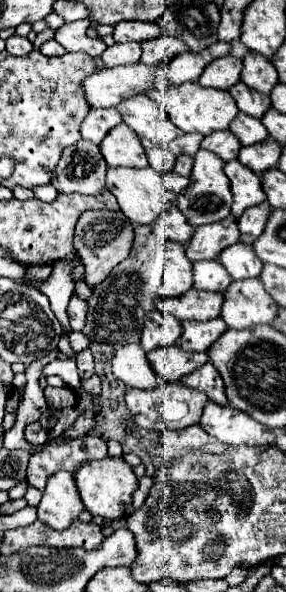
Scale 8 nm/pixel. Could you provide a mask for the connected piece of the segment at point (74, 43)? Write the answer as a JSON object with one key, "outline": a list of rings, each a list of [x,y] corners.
{"outline":[[[77,20],[63,24],[55,30],[55,40],[67,50],[67,52],[85,52],[89,56],[99,56],[107,46],[101,38],[89,38],[87,36],[89,20]]]}

